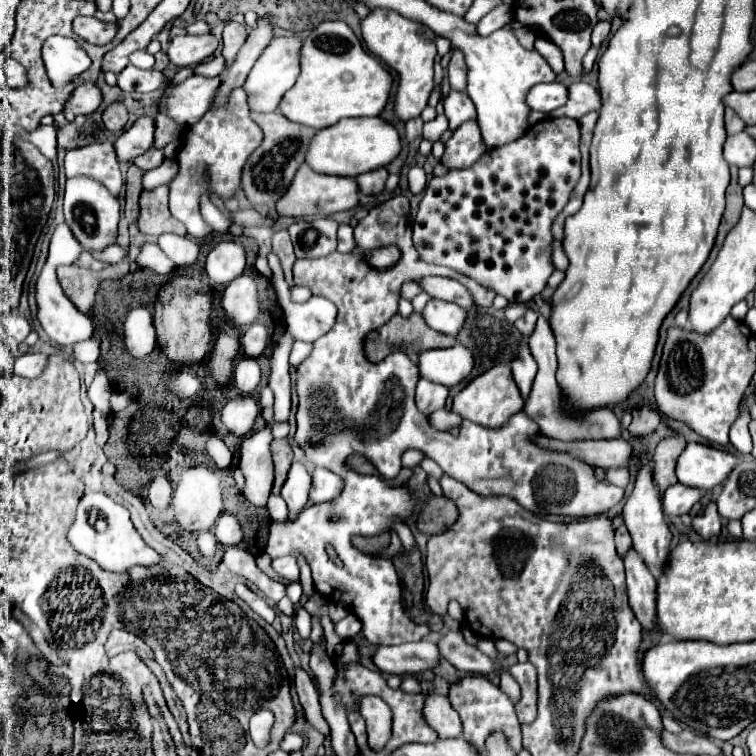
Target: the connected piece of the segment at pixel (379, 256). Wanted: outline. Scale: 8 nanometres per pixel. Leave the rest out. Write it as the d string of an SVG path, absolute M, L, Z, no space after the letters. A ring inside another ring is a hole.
M382 247L382 249L374 249L374 267L384 269L396 263L398 257L398 249L396 247Z

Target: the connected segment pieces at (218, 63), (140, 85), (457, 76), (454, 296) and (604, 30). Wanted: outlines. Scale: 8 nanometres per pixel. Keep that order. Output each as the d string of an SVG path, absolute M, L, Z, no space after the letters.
M216 55L216 57L212 57L212 59L208 59L208 61L200 63L200 65L196 65L194 73L204 75L204 77L218 77L224 69L226 69L226 59L224 59L224 55Z
M128 65L120 75L118 75L118 87L126 93L136 91L136 93L150 93L156 89L162 89L164 85L164 75L156 69L136 69L134 65Z
M452 51L450 65L448 65L448 77L452 89L464 91L466 87L466 65L464 65L464 55L460 51Z
M424 277L420 281L416 281L424 293L428 293L434 299L442 299L442 301L452 301L460 307L470 307L472 305L472 297L468 293L468 289L464 285L460 285L456 279L446 279L446 277Z
M600 21L596 25L596 29L592 31L592 45L598 49L602 45L602 41L608 39L608 35L610 35L610 23L608 21Z

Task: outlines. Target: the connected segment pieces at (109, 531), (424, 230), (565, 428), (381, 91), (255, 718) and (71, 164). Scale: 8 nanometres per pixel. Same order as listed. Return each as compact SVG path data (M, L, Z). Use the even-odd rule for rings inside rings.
M84 493L76 511L76 519L70 525L68 533L66 533L68 543L82 555L98 561L100 567L108 569L108 571L128 571L134 565L156 565L160 561L160 555L148 547L142 537L138 535L138 531L134 529L132 521L130 521L130 513L126 507L122 507L120 503L112 501L110 497L102 495L102 493ZM90 513L98 513L106 527L102 531L98 531L94 525L90 525Z
M544 119L532 125L520 139L488 149L468 169L454 169L444 177L432 177L424 189L414 221L414 245L420 257L428 263L444 265L468 275L482 287L504 295L512 305L528 303L546 287L546 281L554 271L550 263L550 225L568 203L570 193L580 179L578 143L580 131L576 119Z
M540 317L536 323L534 333L528 339L532 357L538 363L538 373L532 383L532 391L528 399L524 401L524 413L534 419L540 427L540 433L546 437L554 437L560 441L578 441L578 439L612 439L620 437L620 423L614 417L612 409L598 409L598 411L588 411L588 413L564 413L562 403L560 403L560 391L556 383L556 353L554 353L554 335L552 329L546 321L546 317Z
M324 21L304 37L300 49L300 77L290 91L284 93L278 113L292 123L324 129L344 117L374 117L388 99L392 77L384 65L368 55L354 31L344 21Z
M258 709L250 717L250 735L256 745L264 747L268 743L268 733L270 733L272 723L274 723L274 713L268 709Z
M108 141L92 143L68 151L64 159L64 169L66 169L66 177L88 175L104 183L112 195L120 195L122 175L114 147Z

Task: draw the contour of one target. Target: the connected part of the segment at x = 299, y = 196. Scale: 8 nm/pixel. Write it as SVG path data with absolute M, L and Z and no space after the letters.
M306 163L296 171L286 193L276 201L276 211L280 217L328 217L338 211L348 211L358 205L358 185L348 177L324 177L312 171Z

